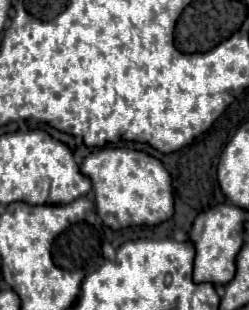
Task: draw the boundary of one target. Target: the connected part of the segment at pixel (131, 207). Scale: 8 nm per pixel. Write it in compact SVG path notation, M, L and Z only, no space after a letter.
M100 148L94 150L80 166L80 172L92 182L94 204L100 220L112 228L122 230L130 226L156 226L168 220L174 212L170 174L156 158L130 148Z

